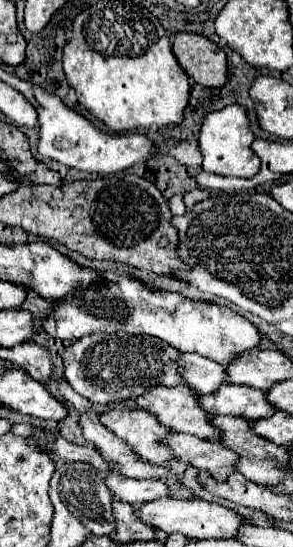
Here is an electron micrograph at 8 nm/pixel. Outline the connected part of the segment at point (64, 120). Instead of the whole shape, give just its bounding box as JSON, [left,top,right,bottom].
[31,85,155,175]

